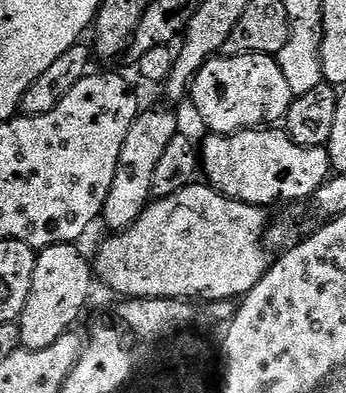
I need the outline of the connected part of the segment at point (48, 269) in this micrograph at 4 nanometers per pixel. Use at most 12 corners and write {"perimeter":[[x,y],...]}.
{"perimeter":[[71,243],[40,248],[19,320],[24,350],[55,345],[95,271]]}

